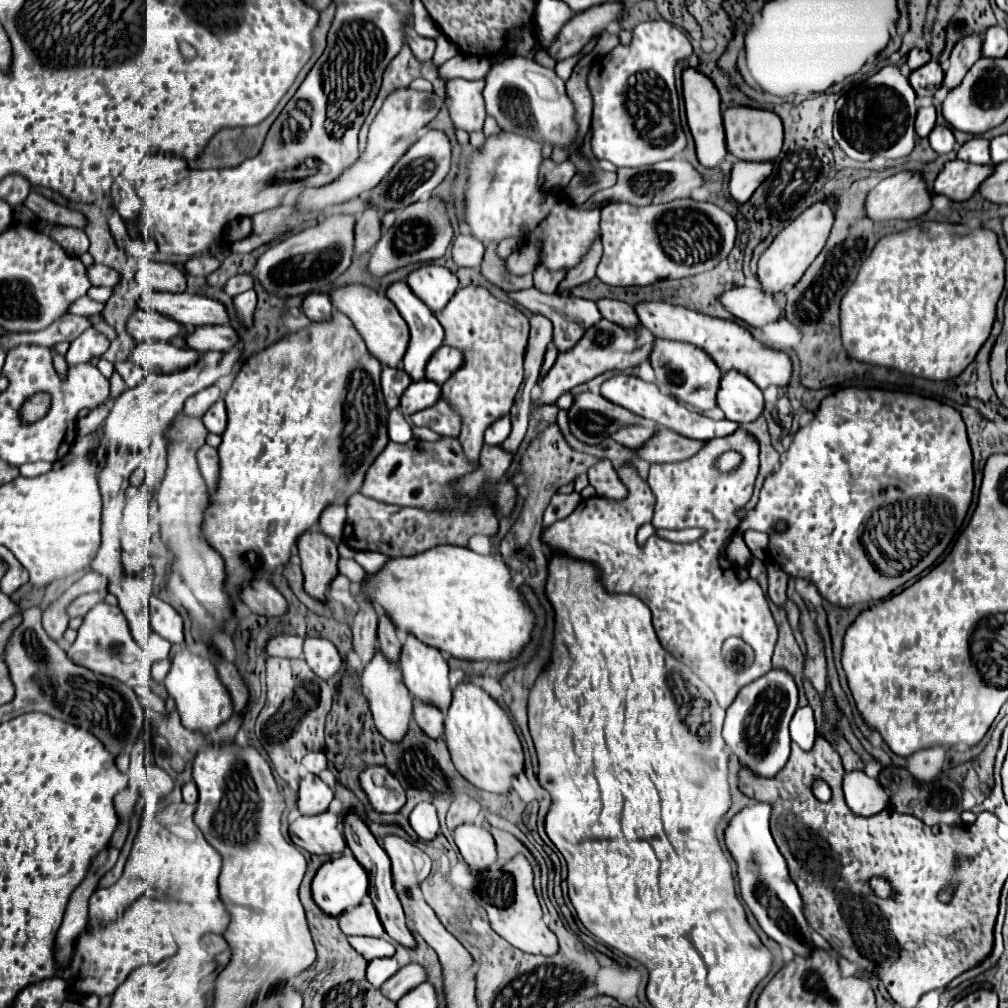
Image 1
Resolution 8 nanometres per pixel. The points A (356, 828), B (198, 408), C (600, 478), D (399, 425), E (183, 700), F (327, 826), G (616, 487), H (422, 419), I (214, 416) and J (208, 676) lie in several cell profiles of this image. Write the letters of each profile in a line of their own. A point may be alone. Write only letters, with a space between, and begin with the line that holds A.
A
B
C G
D
E J
F
H
I

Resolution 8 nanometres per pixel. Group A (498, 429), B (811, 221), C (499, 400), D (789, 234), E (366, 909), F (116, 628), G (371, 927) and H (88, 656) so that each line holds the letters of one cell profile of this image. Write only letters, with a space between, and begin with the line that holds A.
A
B D
C
E G
F H

